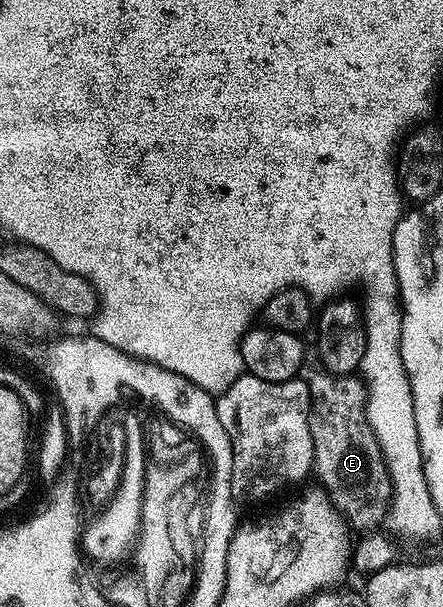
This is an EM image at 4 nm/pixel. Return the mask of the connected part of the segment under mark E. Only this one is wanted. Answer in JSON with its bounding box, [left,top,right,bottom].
[300,346,392,529]

